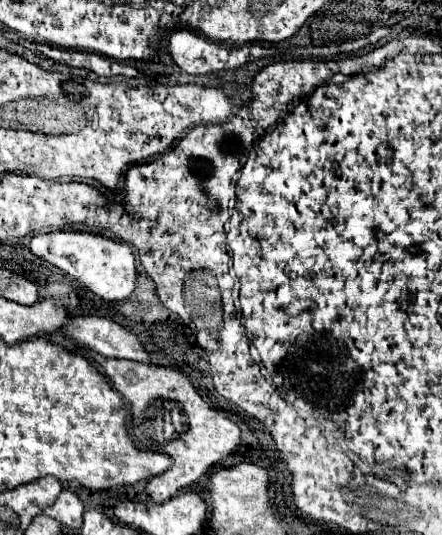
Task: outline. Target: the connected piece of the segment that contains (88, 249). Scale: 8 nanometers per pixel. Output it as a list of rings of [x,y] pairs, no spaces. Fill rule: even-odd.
[[[55,230],[49,234],[33,236],[29,242],[29,250],[37,258],[53,264],[55,268],[79,280],[85,288],[89,288],[103,300],[125,300],[135,290],[135,256],[127,244],[119,244],[103,236],[85,234],[77,230]]]

